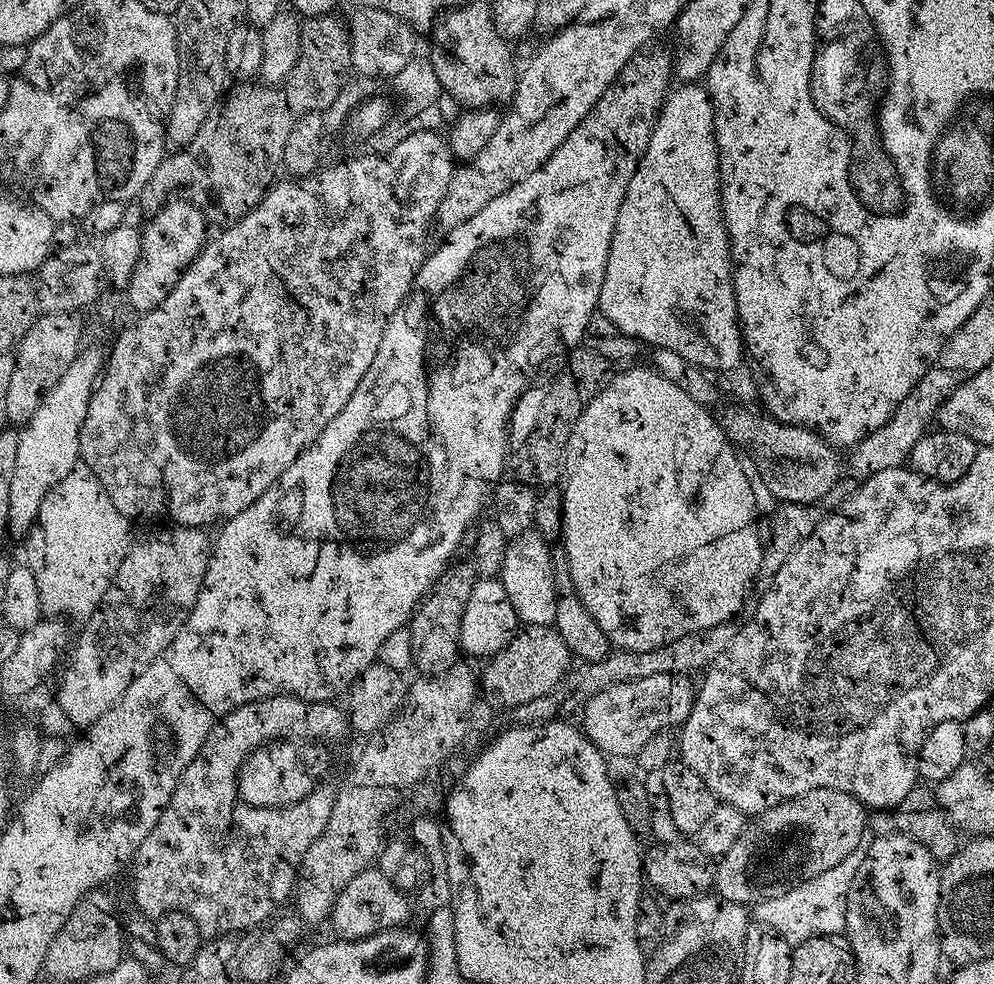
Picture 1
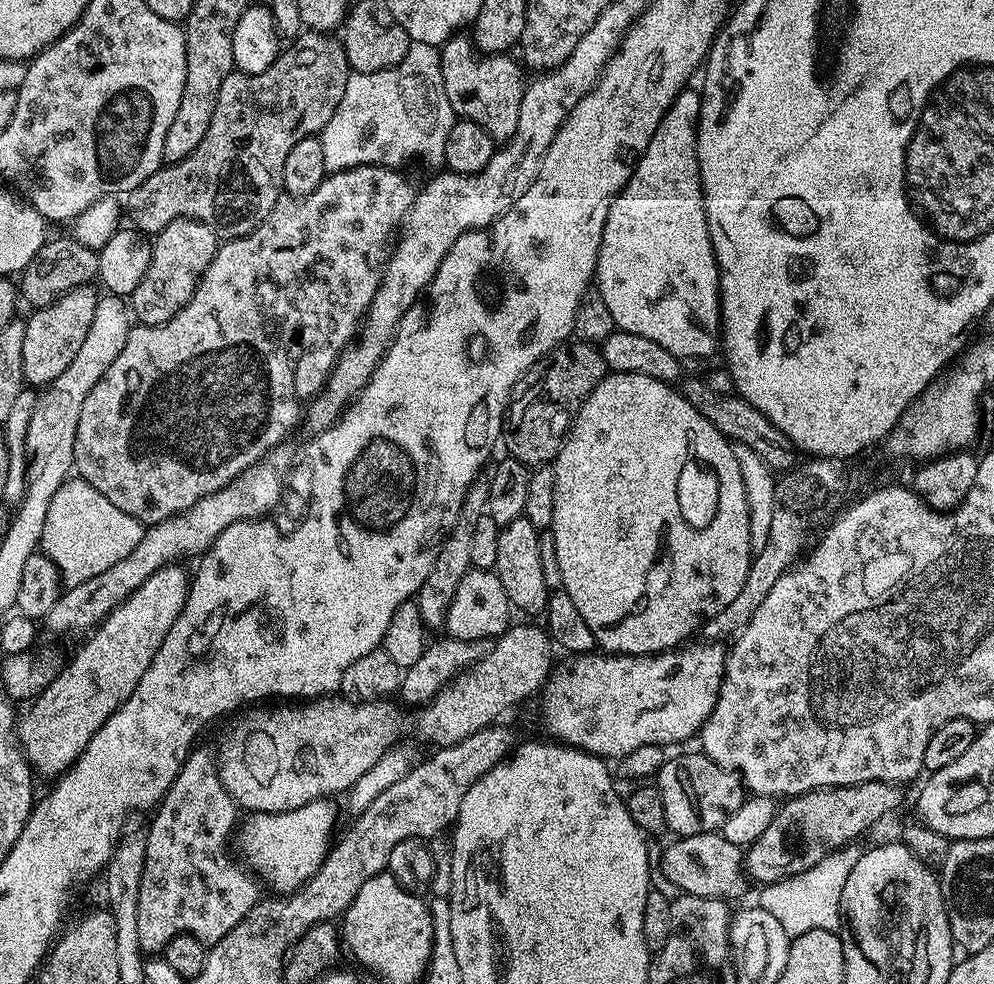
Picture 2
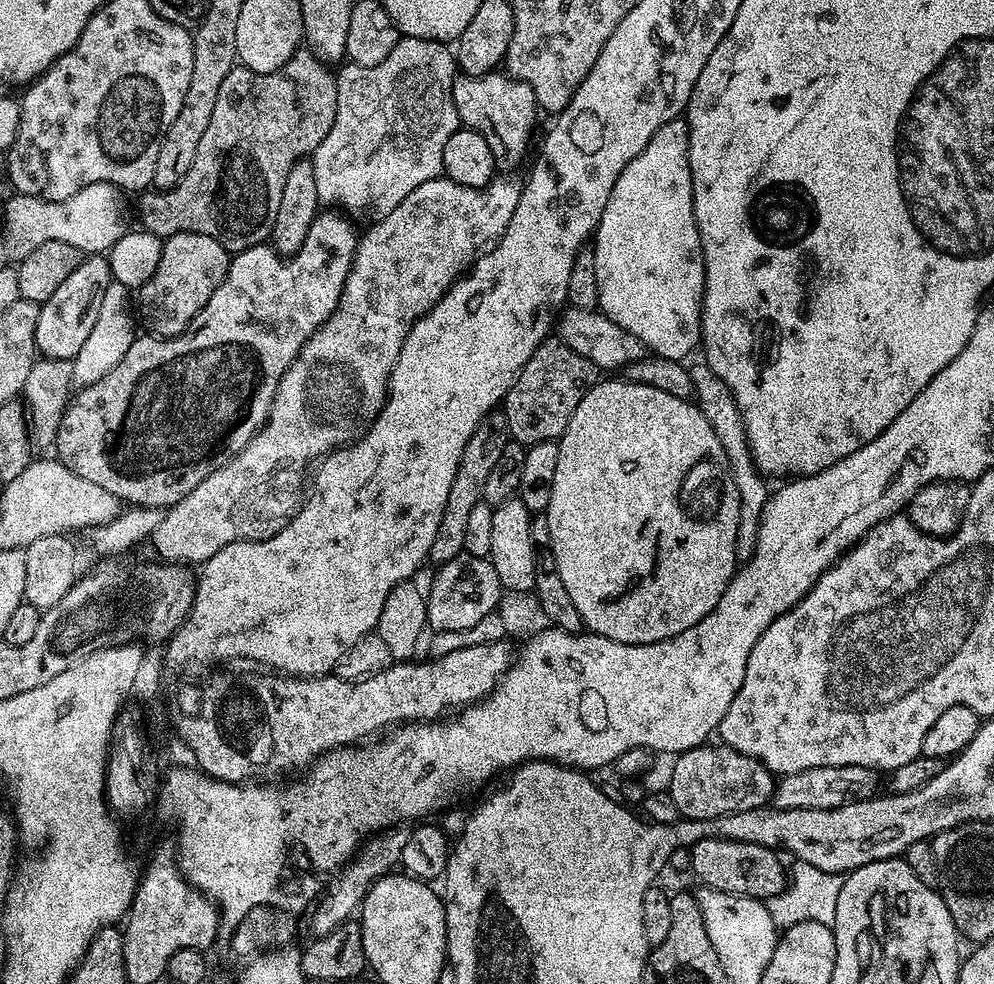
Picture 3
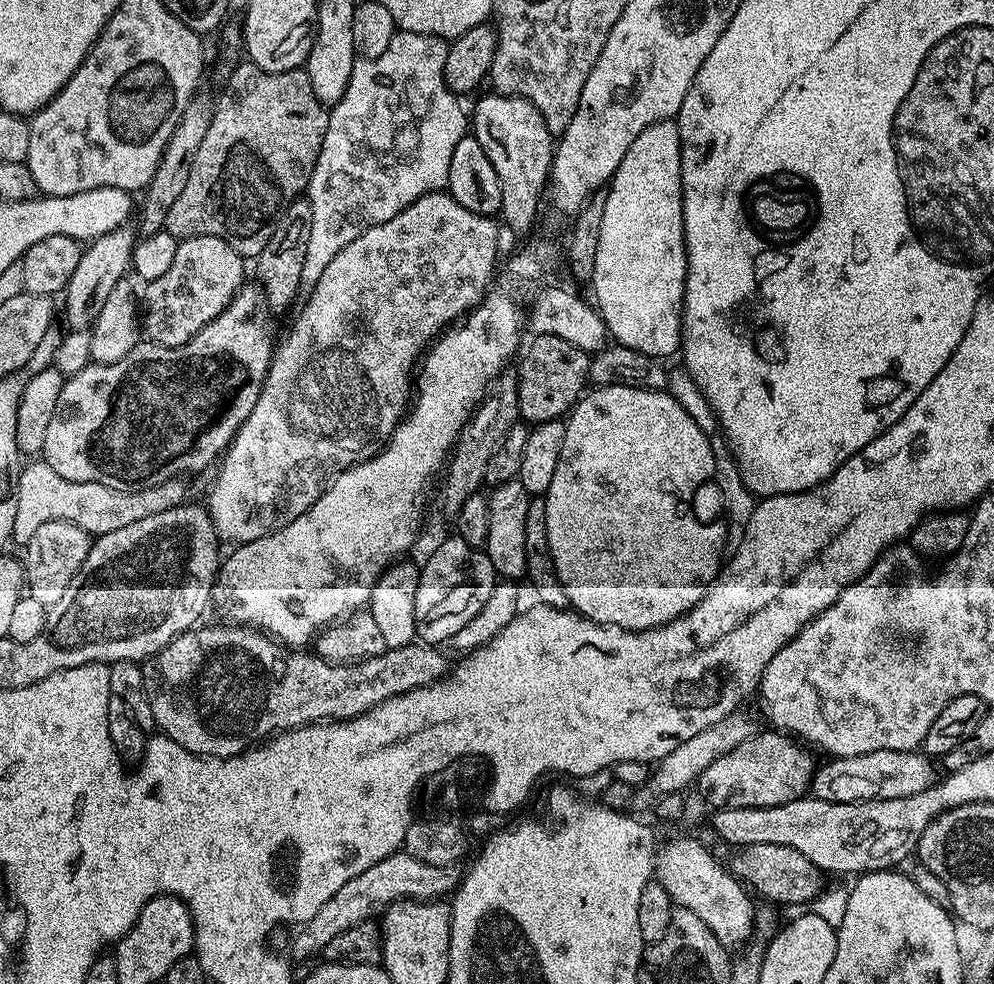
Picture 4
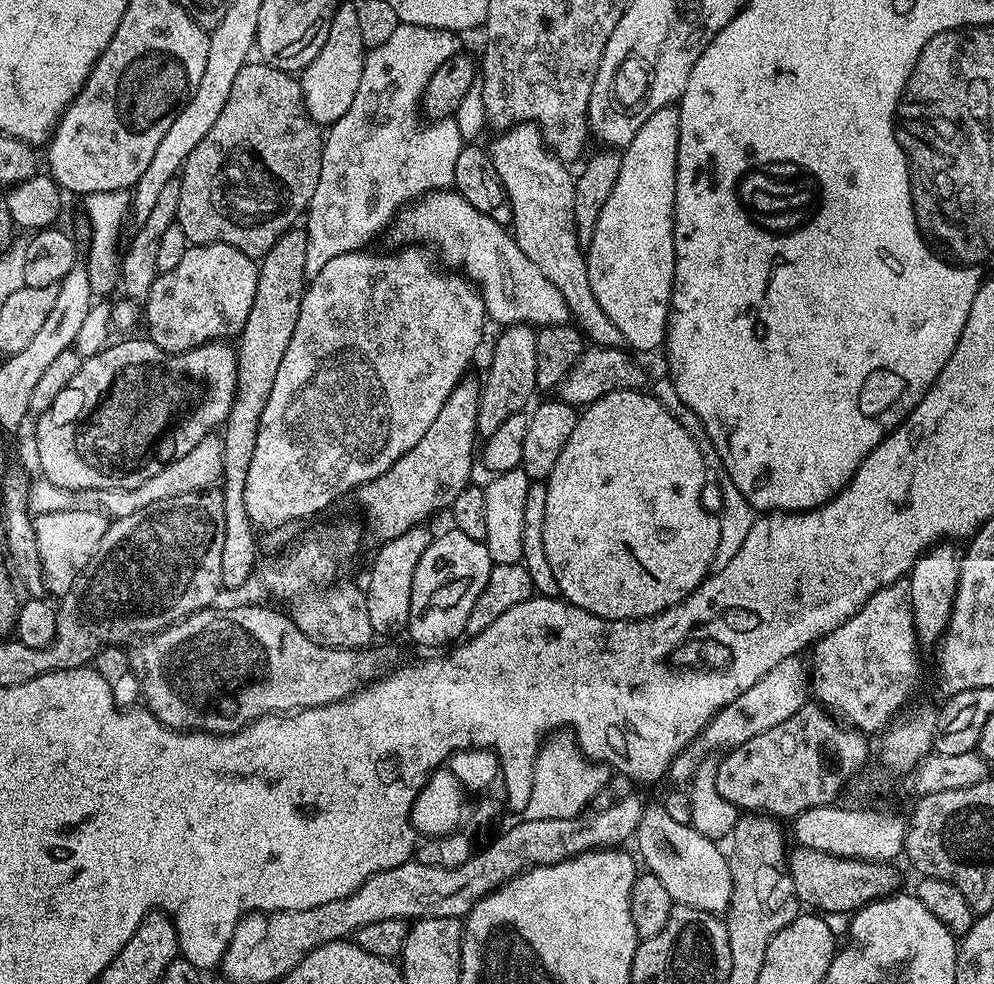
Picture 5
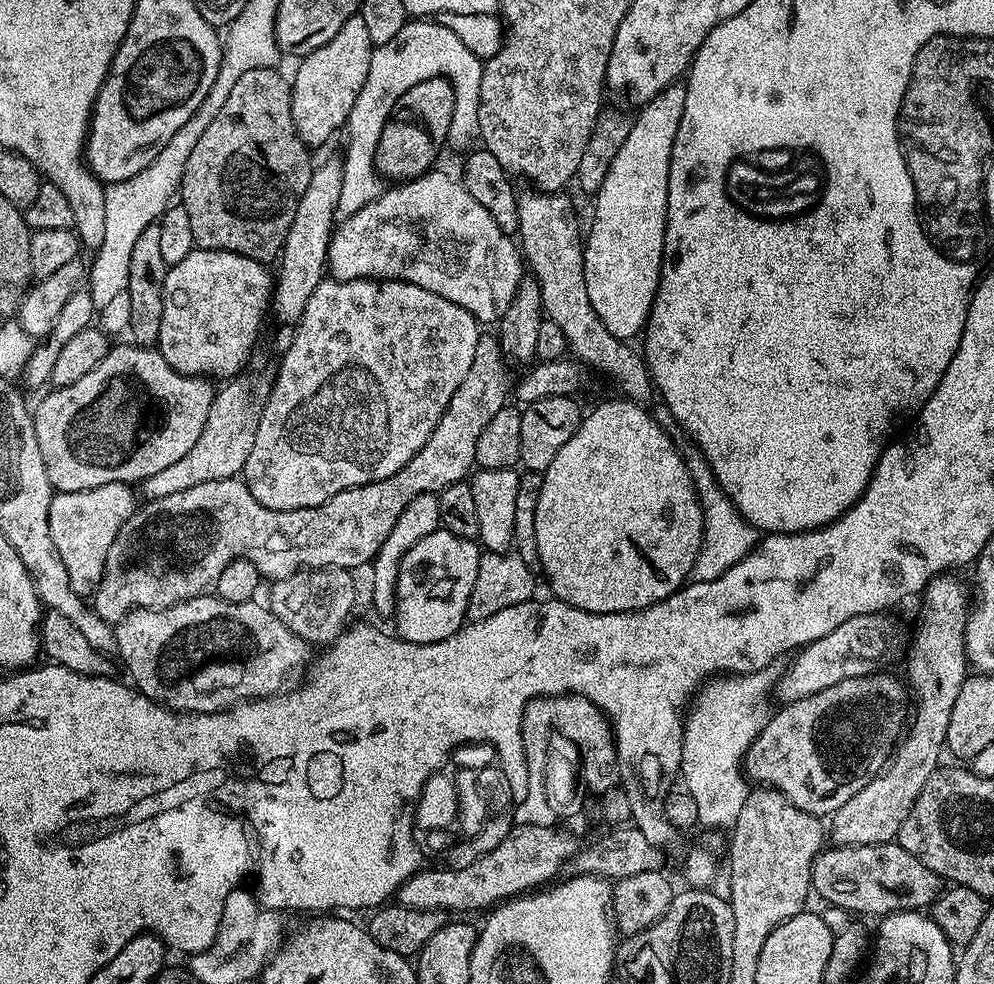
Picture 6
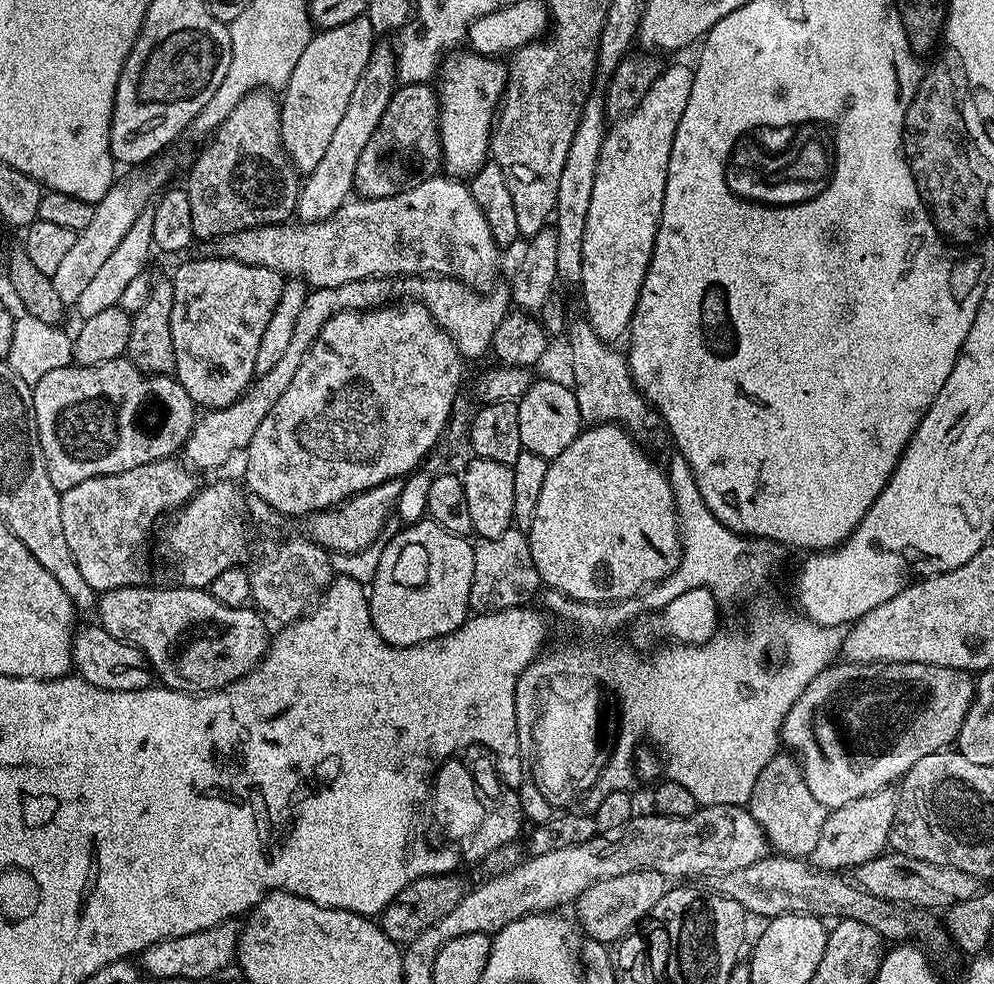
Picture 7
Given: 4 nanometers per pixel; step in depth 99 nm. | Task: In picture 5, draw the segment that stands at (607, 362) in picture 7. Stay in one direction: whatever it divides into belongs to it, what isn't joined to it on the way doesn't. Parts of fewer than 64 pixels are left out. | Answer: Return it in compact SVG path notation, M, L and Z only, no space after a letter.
M516 122L505 128L508 129L501 136L494 137L487 149L494 162L494 170L498 170L502 186L510 198L510 231L516 237L517 246L522 254L526 254L526 258L530 258L530 262L534 262L534 266L538 266L538 270L542 270L542 274L546 274L550 282L554 282L558 294L562 294L566 300L568 314L575 327L593 345L624 348L625 342L618 326L606 318L606 310L598 306L598 298L594 298L594 290L590 290L586 252L576 237L576 182L573 173L568 173L569 165L548 149L540 133L539 123Z

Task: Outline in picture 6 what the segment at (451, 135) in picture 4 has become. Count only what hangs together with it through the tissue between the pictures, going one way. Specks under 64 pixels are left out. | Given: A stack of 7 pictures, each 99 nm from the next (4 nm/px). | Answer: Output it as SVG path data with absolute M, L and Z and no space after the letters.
M432 18L409 19L402 30L390 38L390 42L375 45L366 82L358 94L358 102L354 102L348 115L348 141L344 144L344 156L342 155L342 194L338 194L337 213L344 218L352 216L381 195L382 177L376 171L378 140L382 138L382 130L396 111L398 98L402 98L410 86L418 86L418 82L444 76L454 86L454 94L458 98L476 98L480 94L483 73L484 61L470 54L469 48L454 35L454 30L442 26Z

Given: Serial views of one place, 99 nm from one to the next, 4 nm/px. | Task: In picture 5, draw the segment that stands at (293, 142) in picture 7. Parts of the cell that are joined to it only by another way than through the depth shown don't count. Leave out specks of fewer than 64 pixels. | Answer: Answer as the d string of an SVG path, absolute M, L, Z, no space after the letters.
M342 2L336 7L336 13L330 22L330 34L326 34L322 50L318 50L318 54L298 76L304 105L315 124L330 126L338 122L338 118L342 118L346 110L350 110L354 94L358 94L358 82L362 82L365 55L356 4Z

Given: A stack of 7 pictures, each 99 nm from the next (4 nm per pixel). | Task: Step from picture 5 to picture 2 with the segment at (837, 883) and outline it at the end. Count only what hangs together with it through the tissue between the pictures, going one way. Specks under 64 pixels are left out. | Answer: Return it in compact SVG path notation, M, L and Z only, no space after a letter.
M719 831L682 836L673 841L664 852L664 876L681 893L733 902L750 887L742 867L741 845L726 842Z

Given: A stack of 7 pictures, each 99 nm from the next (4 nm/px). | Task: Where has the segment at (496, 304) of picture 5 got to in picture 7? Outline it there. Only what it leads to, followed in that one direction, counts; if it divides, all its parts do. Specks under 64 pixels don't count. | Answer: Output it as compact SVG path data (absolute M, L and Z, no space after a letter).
M444 174L432 176L402 194L373 200L349 199L338 211L330 214L330 218L316 224L285 222L238 230L211 241L210 248L213 257L242 262L246 266L269 268L285 278L299 278L309 289L346 286L346 282L359 280L448 276L451 280L462 281L481 294L489 291L496 282L496 271L500 268L502 256L502 249L494 242L482 210L478 210L478 202L474 202L471 187Z

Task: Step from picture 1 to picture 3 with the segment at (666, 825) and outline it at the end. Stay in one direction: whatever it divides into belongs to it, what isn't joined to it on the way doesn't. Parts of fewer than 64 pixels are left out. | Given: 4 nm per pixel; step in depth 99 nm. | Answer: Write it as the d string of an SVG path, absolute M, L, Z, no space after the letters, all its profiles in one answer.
M693 746L689 752L679 753L672 764L672 777L666 784L666 790L674 798L674 806L678 806L681 817L685 820L719 820L726 814L734 814L742 810L754 810L765 807L772 799L774 773L760 760L750 758L746 754L734 751L727 746L720 748L704 748Z

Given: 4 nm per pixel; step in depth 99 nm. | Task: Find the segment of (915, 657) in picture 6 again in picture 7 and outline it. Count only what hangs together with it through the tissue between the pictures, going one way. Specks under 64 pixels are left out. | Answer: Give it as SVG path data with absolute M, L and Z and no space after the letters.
M886 787L872 796L863 796L846 802L846 806L831 809L826 822L822 822L822 838L818 838L818 846L810 857L811 867L840 874L845 871L843 868L854 870L881 855L889 847L897 807L897 793Z

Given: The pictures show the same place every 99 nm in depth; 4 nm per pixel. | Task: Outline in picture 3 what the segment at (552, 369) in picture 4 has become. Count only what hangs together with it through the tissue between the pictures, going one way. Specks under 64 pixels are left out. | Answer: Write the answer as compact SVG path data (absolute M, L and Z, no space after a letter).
M558 338L543 340L530 354L520 377L502 401L502 413L508 419L508 432L517 444L530 445L547 440L559 441L568 419L578 410L578 402L598 383L598 369L590 358L574 354Z

